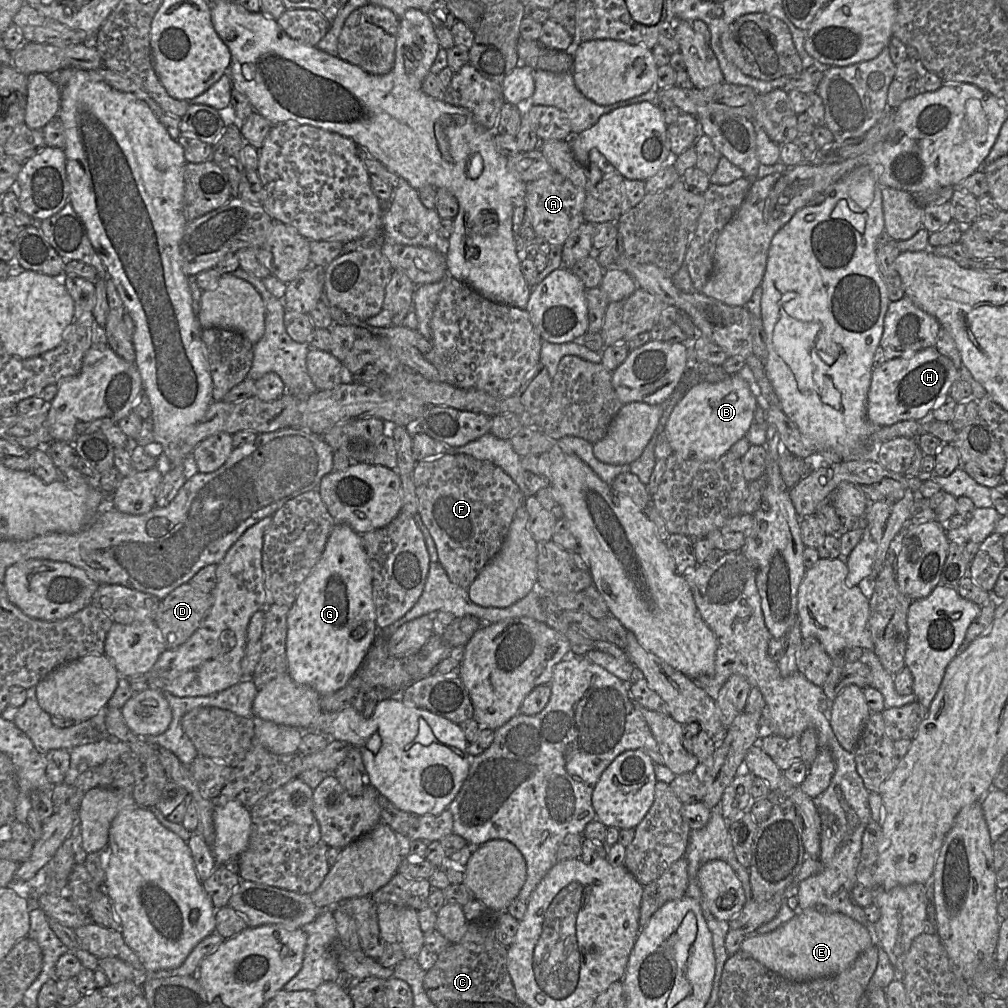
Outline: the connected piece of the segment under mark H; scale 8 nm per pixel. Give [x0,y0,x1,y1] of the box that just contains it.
[867,347,961,427]

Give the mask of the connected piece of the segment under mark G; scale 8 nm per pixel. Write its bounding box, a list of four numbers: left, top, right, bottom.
[285,524,377,697]

